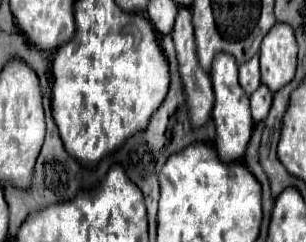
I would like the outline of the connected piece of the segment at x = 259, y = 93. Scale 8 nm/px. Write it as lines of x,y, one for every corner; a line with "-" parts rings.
261,84
251,94
251,114
253,114
253,120
255,122
265,120
265,116
269,112
269,106
271,106
271,100
273,100
273,94
271,94
271,90
265,84

